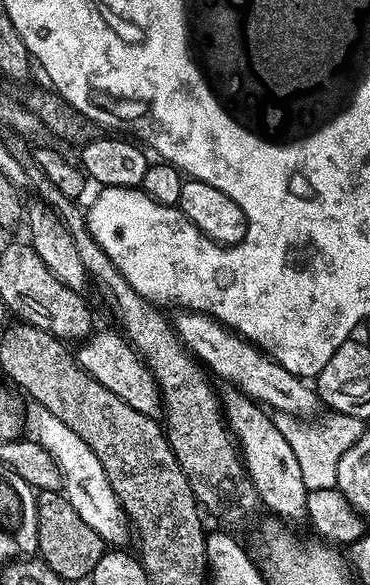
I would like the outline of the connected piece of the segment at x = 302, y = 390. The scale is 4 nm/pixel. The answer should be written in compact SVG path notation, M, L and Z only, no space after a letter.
M189 310L181 311L179 315L180 317L175 317L174 327L180 336L180 341L209 373L225 380L228 383L226 385L243 392L265 409L273 413L278 412L276 414L299 418L316 418L321 415L320 397L311 383L290 374L271 356L265 354L256 345L248 343L243 336L233 332L231 328L225 328L213 316L205 316L203 312Z

